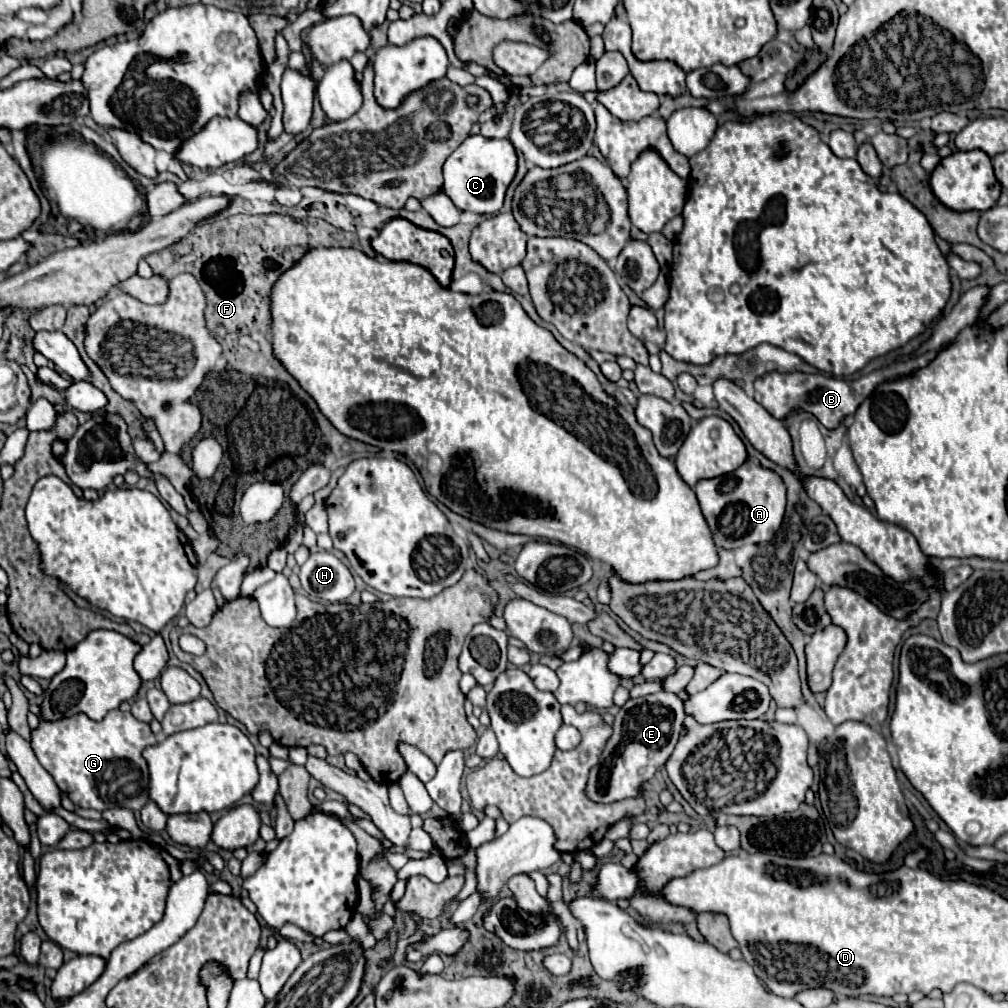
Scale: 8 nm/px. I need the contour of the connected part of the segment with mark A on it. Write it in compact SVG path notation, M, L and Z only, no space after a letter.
M750 459L732 473L714 479L700 479L694 491L718 547L738 549L748 543L770 541L784 517L786 487L782 479L772 469L754 465Z

